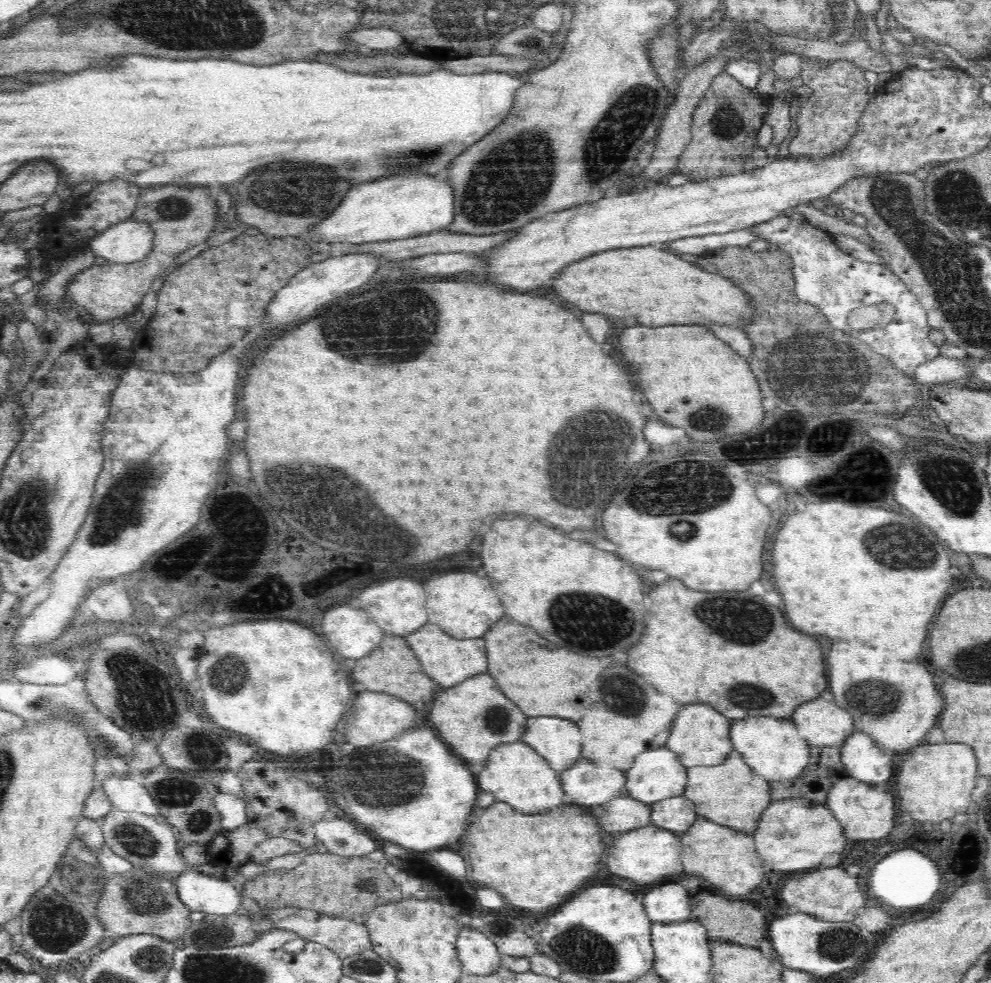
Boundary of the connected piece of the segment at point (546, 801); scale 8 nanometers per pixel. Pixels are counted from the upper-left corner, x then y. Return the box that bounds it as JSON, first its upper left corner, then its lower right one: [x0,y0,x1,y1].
[475,740,564,814]

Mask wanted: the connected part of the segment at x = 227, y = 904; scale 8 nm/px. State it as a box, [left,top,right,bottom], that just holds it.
[175,872,242,916]

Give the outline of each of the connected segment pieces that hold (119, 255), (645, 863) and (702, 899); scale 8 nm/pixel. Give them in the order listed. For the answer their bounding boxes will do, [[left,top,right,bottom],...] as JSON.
[[89,217,154,264],[606,823,682,884],[692,892,768,946]]

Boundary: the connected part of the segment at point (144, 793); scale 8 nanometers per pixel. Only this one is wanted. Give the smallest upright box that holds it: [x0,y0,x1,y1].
[100,776,158,817]

